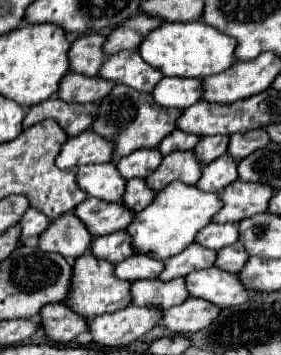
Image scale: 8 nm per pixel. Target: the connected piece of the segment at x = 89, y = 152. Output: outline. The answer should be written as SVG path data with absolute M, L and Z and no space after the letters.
M84 131L62 145L60 155L56 157L56 165L60 169L76 169L90 163L112 163L112 155L114 143L110 143L110 139L94 135L94 131Z

